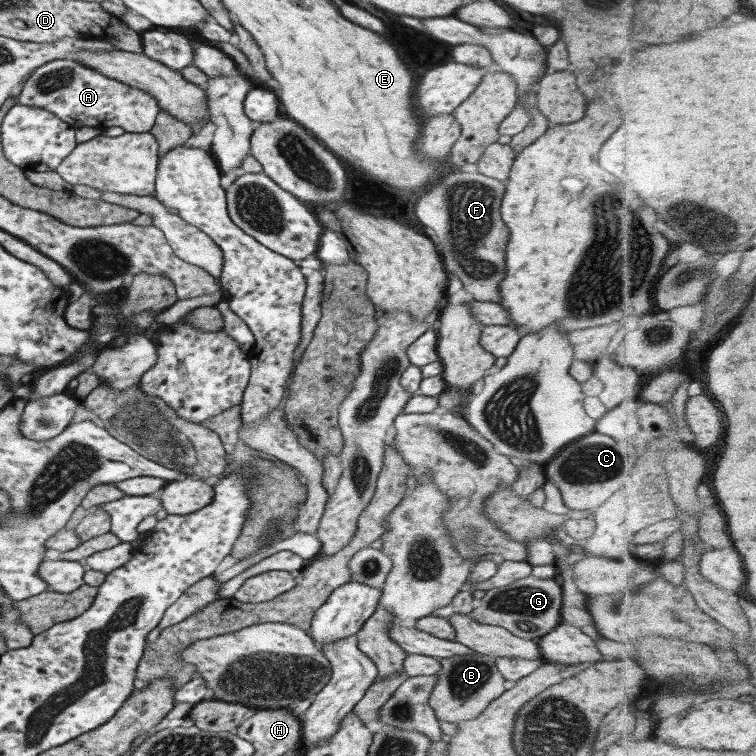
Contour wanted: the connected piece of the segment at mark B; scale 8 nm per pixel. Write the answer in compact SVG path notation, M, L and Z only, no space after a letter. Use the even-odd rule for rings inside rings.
M475 652L438 659L441 662L441 669L436 674L437 683L428 704L439 721L458 723L461 720L472 720L508 688L505 678L497 669L496 658L493 656Z

